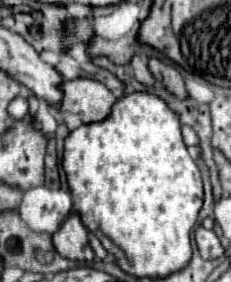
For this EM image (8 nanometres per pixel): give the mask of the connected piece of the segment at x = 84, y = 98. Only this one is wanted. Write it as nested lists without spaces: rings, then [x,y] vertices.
[[[93,79],[65,81],[61,83],[61,91],[61,109],[79,115],[83,123],[103,121],[111,113],[111,105],[117,101],[103,83]]]

